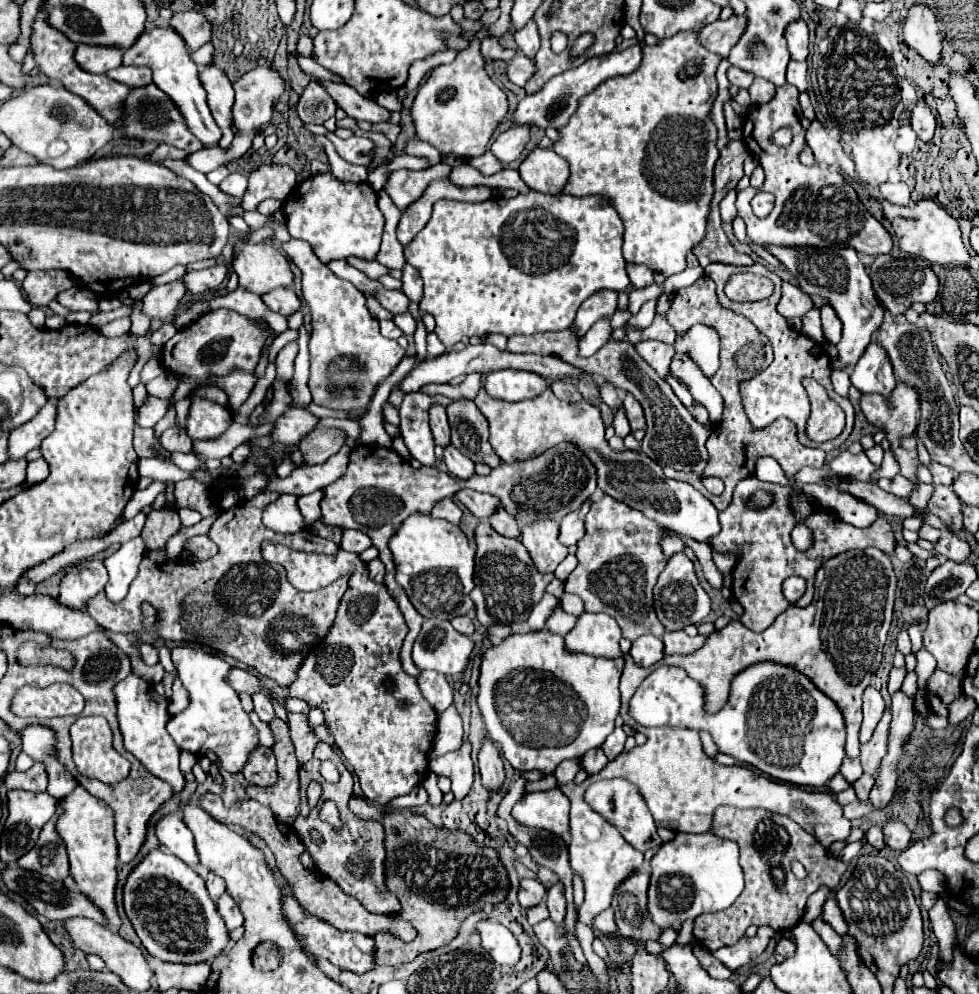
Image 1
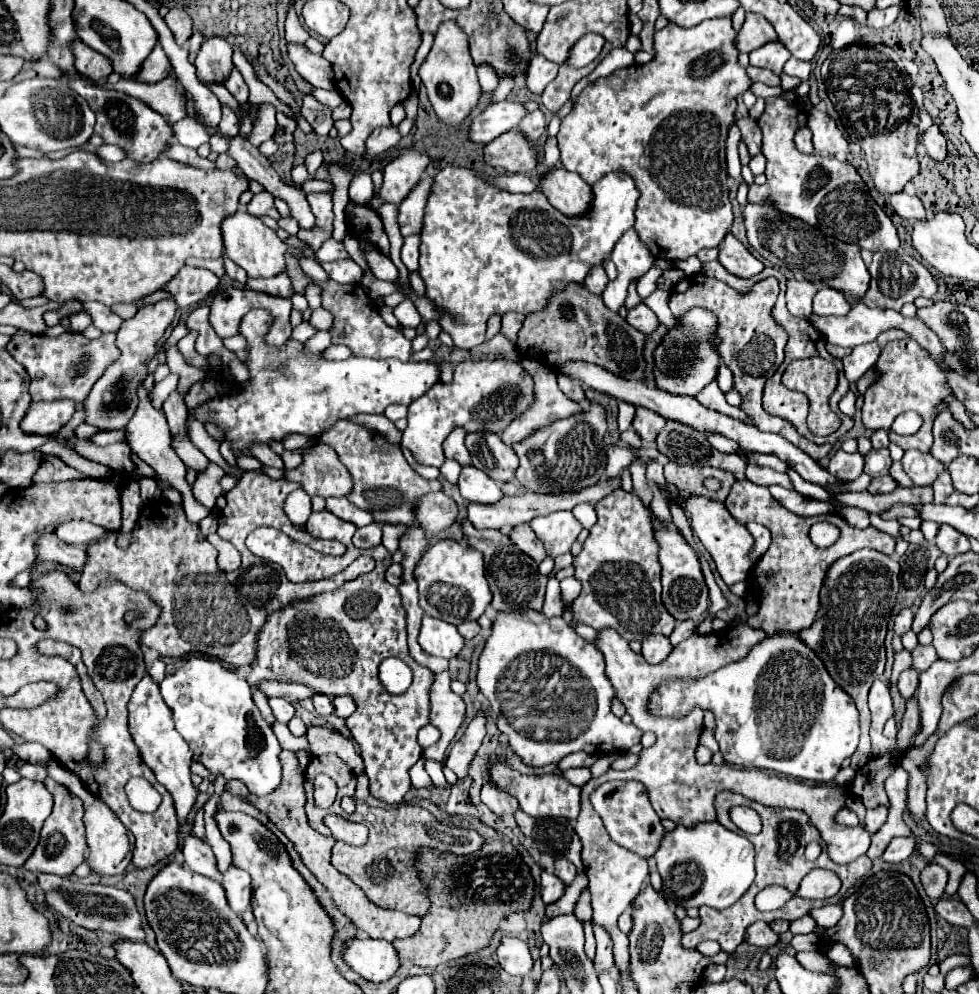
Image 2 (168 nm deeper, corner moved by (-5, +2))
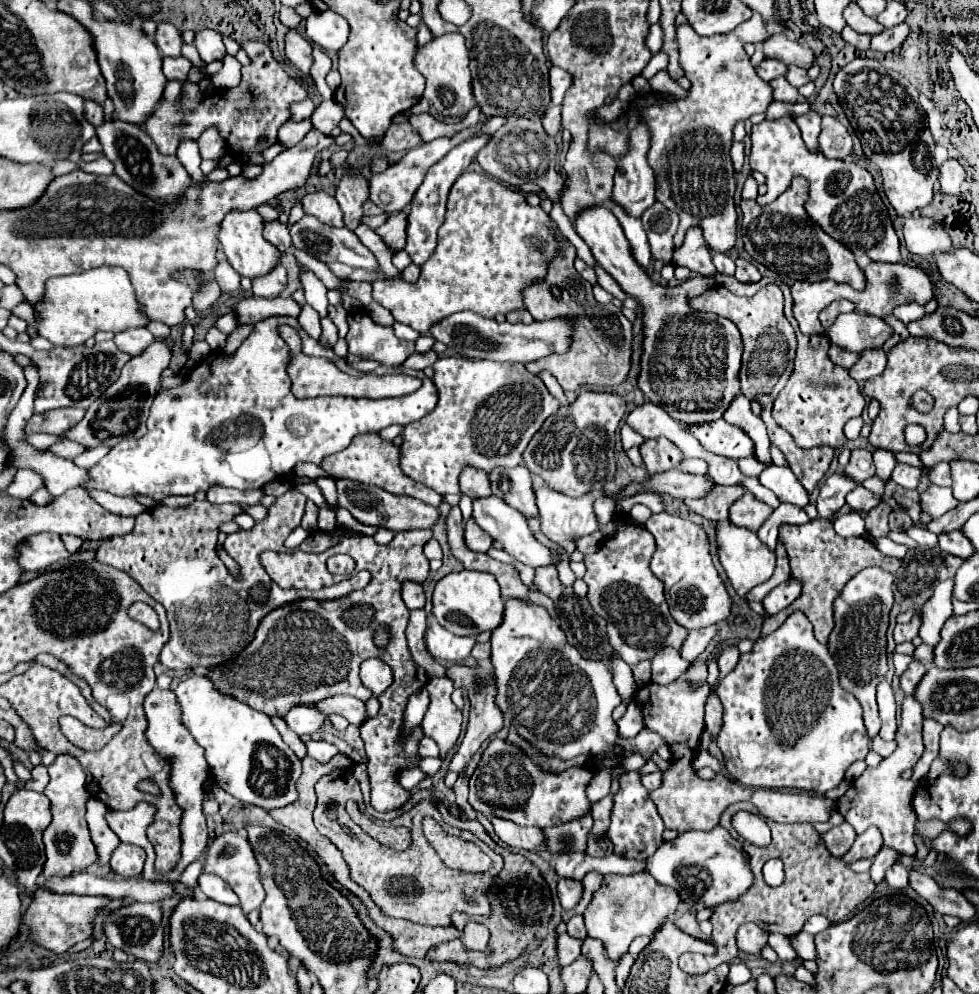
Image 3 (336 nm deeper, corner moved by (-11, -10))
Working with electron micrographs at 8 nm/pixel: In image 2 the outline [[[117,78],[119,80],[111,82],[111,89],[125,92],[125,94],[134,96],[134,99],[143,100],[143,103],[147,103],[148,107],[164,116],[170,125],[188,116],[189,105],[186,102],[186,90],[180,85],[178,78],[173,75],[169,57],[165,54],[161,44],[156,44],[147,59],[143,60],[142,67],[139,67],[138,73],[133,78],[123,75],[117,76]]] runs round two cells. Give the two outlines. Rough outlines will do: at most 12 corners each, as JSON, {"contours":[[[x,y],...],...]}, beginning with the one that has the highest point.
{"contours":[[[156,44],[133,79],[156,84],[172,74],[169,57]],[[123,75],[111,89],[143,100],[170,125],[188,116],[175,75],[156,84]]]}

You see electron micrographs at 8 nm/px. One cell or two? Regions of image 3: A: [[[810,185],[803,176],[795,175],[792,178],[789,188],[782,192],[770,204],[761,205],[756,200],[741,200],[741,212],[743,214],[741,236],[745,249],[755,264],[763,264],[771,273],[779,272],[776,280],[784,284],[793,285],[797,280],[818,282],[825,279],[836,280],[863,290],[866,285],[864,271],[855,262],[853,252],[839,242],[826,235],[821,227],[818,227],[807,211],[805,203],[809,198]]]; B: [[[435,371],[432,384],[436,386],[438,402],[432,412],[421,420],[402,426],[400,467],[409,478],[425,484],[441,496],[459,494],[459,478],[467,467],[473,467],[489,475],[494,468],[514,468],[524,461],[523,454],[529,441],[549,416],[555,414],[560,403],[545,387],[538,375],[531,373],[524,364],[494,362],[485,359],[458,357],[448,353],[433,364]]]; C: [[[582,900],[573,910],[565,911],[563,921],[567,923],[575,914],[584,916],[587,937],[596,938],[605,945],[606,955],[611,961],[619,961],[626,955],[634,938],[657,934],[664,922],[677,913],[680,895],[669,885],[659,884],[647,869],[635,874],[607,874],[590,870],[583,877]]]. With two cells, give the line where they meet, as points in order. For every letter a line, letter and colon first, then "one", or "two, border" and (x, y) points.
A: one
B: one
C: two, border (603, 876), (600, 884), (591, 894), (591, 898), (582, 915)

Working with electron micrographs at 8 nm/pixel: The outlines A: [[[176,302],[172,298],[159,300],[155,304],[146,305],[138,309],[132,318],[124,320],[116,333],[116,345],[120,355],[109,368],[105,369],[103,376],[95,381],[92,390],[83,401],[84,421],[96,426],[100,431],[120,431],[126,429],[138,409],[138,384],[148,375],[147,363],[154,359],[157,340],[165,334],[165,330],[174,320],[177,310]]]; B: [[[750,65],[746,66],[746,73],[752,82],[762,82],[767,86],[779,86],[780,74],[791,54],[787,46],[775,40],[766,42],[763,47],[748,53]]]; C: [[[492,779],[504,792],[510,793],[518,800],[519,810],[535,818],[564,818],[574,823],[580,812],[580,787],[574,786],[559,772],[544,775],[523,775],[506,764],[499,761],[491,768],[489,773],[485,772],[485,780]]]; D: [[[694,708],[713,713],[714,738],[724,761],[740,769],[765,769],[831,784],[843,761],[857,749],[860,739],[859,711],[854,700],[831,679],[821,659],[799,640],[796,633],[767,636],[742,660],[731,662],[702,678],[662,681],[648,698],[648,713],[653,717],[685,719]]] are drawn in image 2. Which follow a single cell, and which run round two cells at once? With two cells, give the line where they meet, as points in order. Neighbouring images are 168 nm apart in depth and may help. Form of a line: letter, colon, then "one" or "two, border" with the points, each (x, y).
A: one
B: two, border (749, 65), (769, 69), (779, 76)
C: one
D: one

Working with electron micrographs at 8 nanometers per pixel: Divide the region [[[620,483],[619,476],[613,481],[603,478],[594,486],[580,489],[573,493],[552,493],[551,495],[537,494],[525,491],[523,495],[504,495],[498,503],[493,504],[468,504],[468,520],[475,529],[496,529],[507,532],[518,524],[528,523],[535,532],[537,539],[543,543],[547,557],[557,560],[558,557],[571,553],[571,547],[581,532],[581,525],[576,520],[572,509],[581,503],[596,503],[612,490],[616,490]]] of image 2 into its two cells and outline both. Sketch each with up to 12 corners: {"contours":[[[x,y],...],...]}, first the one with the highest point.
{"contours":[[[603,478],[573,493],[504,495],[468,504],[475,529],[507,532],[537,516],[596,503],[620,483]],[[572,511],[528,522],[547,557],[571,553],[581,532]]]}

